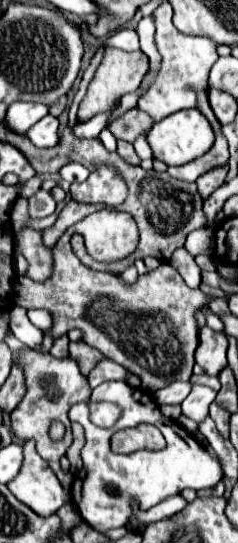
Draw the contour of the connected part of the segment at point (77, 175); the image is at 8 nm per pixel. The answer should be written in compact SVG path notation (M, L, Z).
M72 161L72 163L68 163L68 165L64 165L64 167L60 169L60 177L66 179L68 183L84 181L88 175L90 175L90 171L88 171L84 165L78 165L76 161Z

